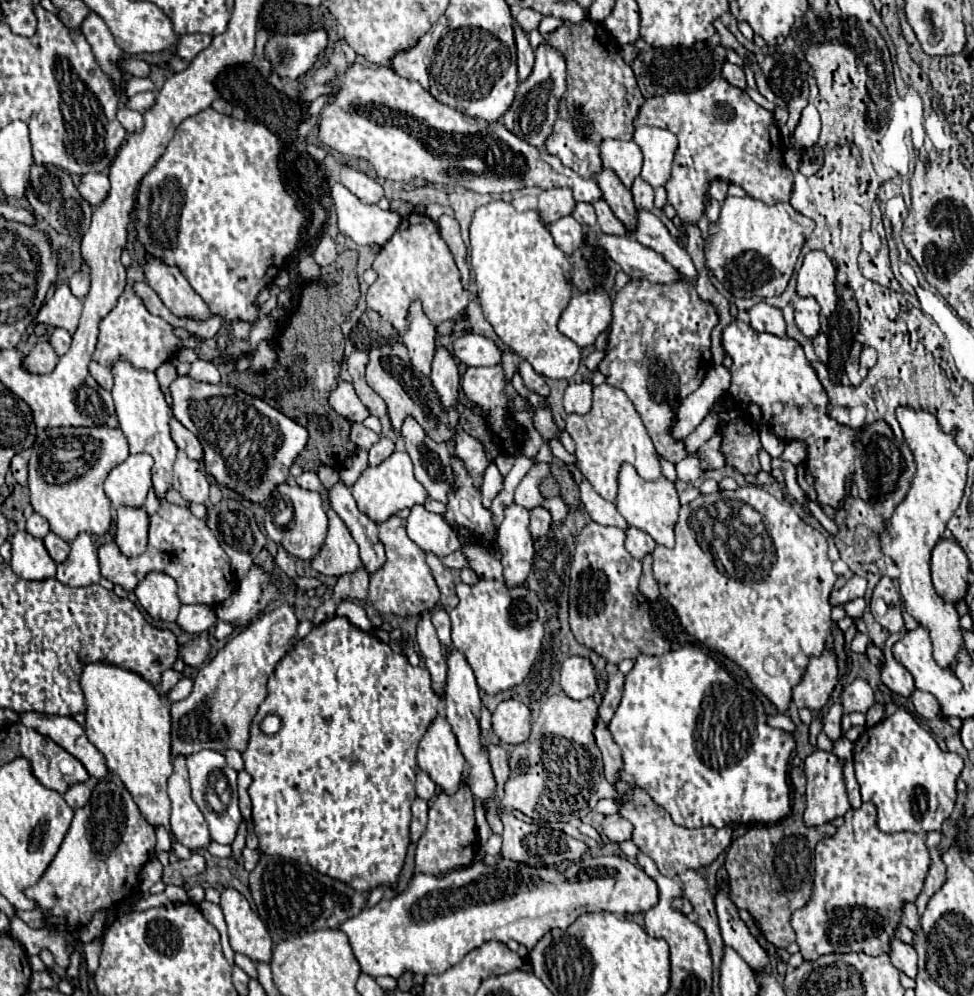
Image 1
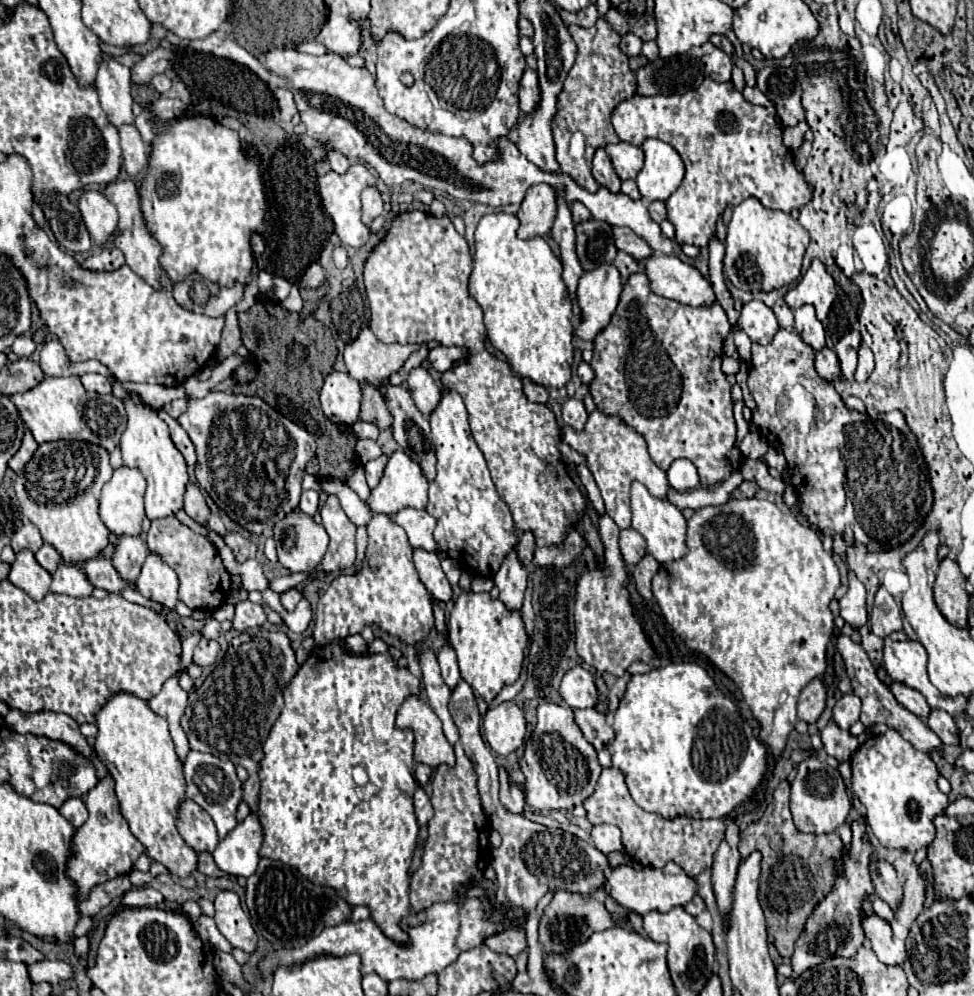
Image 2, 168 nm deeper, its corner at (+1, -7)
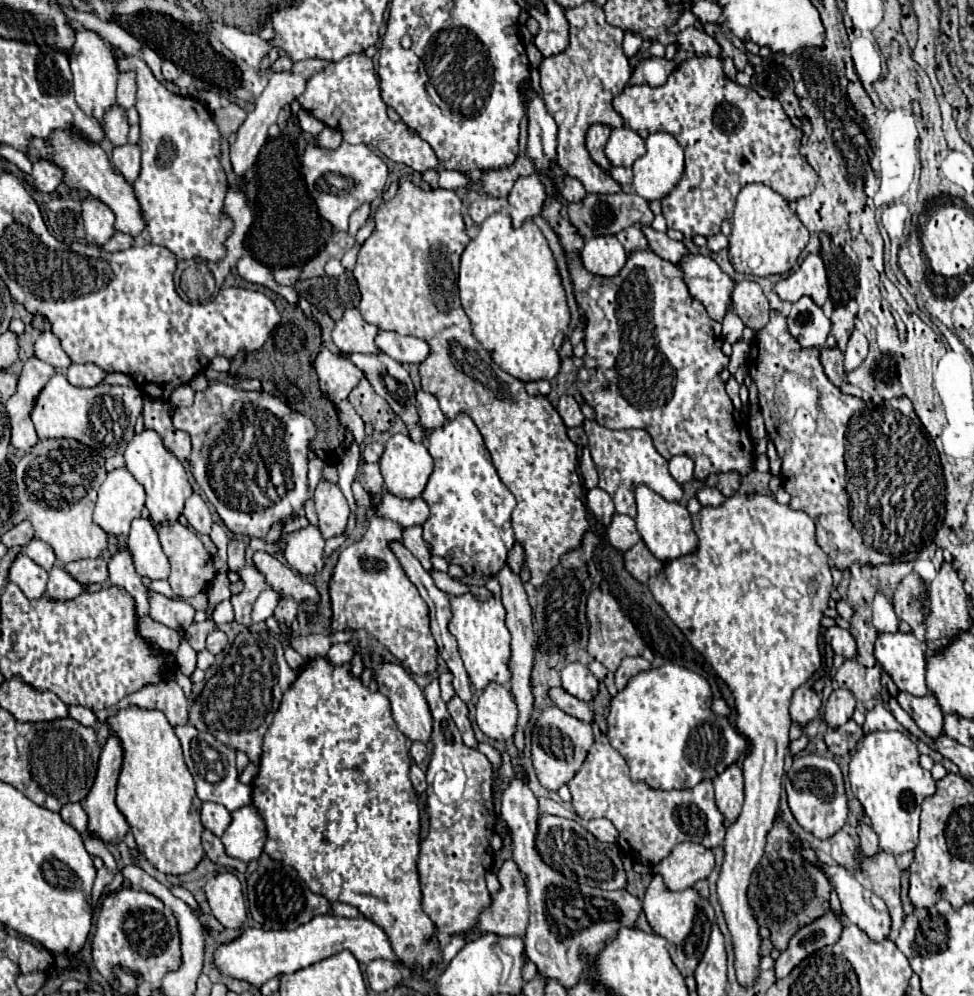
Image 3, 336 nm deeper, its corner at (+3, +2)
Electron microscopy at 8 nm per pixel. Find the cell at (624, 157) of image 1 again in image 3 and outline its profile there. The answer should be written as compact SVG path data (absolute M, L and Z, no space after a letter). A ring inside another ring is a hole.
M628 127L612 129L606 143L606 157L614 167L632 167L632 163L646 151L644 139Z

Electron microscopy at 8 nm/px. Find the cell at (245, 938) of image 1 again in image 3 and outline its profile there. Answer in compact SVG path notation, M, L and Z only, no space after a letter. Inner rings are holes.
M222 873L212 877L206 887L206 899L210 903L212 915L226 929L240 929L246 921L246 905L242 897L242 887L238 877L232 873Z

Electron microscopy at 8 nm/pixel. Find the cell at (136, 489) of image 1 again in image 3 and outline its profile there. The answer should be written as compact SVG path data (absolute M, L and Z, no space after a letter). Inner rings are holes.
M126 467L114 469L106 475L98 489L94 509L94 523L106 533L128 535L130 523L140 517L146 501L144 487L128 473Z

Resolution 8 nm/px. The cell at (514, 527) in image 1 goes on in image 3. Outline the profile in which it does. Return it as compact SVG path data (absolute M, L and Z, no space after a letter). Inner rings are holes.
M504 565L498 573L498 581L500 581L500 587L502 587L502 605L506 609L506 627L510 629L512 633L512 659L510 659L510 671L512 671L512 695L516 699L516 705L518 705L518 731L514 735L514 743L518 749L524 747L524 727L530 719L530 713L532 713L532 705L534 705L534 697L532 697L532 689L530 689L530 671L532 671L532 665L534 665L534 651L532 651L532 609L530 609L530 603L528 603L528 597L526 597L526 591L524 591L524 585L520 581L520 577L508 567Z

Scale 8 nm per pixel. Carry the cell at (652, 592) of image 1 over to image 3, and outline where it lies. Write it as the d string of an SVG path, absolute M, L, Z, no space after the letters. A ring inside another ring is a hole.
M640 541L636 543L636 547L624 553L624 567L630 571L634 579L638 579L640 583L646 583L652 575L656 575L662 569L662 563L650 553L644 541Z

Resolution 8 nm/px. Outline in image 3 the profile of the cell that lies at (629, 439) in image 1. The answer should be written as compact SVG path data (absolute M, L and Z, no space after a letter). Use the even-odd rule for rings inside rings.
M588 419L584 421L582 429L590 439L588 447L590 447L592 459L598 467L598 475L600 475L598 487L604 489L612 497L612 501L616 505L616 513L624 513L624 515L630 515L630 517L636 515L634 487L640 485L640 483L648 485L658 495L668 497L668 501L680 501L682 487L668 473L668 461L654 449L652 437L644 429L612 431L612 429L598 425L596 421L588 421Z

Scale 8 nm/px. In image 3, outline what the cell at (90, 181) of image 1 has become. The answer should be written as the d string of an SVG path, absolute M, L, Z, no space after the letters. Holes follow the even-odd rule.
M86 197L82 201L82 219L88 245L102 247L114 235L114 213L100 199Z

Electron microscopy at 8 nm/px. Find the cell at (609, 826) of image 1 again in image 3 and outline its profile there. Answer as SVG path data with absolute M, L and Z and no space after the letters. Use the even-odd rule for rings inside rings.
M592 819L592 821L588 821L586 829L598 841L604 841L604 843L616 843L616 839L618 839L618 831L614 829L612 821L608 821L608 819Z

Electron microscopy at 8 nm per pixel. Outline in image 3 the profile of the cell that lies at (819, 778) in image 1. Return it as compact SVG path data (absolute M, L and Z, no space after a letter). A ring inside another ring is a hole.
M798 755L792 763L792 769L788 771L788 779L792 781L792 787L788 787L790 791L786 791L788 807L800 827L804 827L818 839L828 839L842 829L848 817L848 799L844 791L842 771L834 759L818 755Z

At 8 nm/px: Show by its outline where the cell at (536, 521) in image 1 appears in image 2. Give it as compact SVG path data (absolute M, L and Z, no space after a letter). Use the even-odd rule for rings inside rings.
M524 532L524 534L520 536L520 542L518 542L518 558L522 560L524 566L530 566L532 556L534 556L534 550L536 550L534 536L532 536L530 532Z

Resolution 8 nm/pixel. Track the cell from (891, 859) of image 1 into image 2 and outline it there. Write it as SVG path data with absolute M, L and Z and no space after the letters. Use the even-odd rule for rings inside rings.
M860 822L852 824L852 846L850 852L844 856L844 876L836 872L836 884L834 890L816 906L812 916L808 918L802 936L798 938L796 950L792 954L792 974L790 978L798 978L804 970L822 964L828 958L834 956L844 956L850 958L856 954L856 950L864 944L864 930L860 926L862 922L862 910L864 902L868 900L868 894L874 892L870 874L868 874L868 864L872 860L872 844L864 838L866 828Z

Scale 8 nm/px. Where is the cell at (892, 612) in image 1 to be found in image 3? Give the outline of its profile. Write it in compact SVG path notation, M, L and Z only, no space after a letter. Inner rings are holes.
M878 591L876 597L874 597L872 613L874 613L874 627L880 633L896 633L898 631L900 621L898 621L898 617L894 613L892 601L882 591Z

